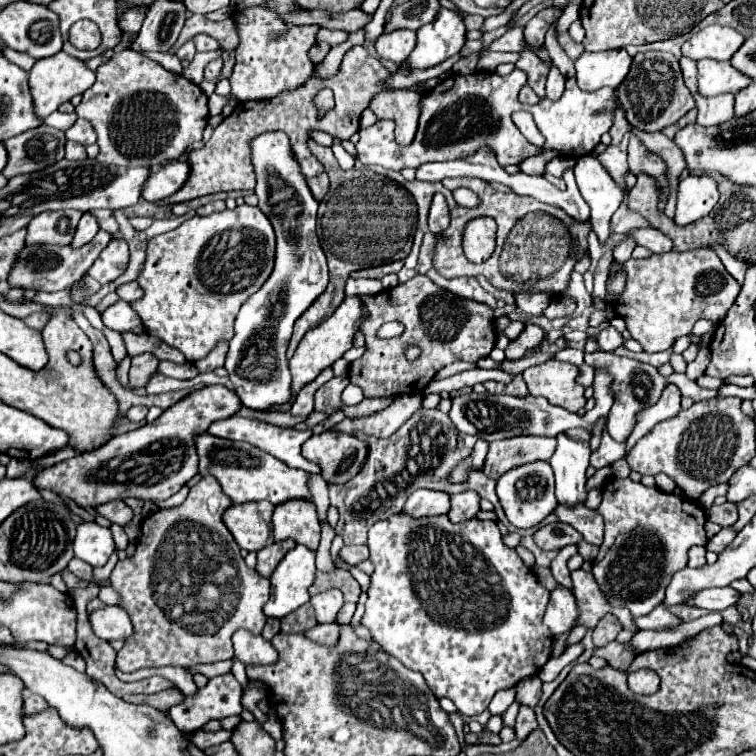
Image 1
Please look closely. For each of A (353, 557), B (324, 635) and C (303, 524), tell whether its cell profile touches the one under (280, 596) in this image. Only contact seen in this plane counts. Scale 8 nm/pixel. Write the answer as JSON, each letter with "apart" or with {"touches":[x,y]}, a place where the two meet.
{"A":"apart","B":"apart","C":{"touches":[306,546]}}

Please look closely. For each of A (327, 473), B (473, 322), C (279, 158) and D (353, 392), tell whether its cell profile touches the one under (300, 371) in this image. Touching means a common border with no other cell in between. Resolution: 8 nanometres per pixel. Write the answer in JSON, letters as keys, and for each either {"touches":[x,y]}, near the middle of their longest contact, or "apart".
{"A":"apart","B":{"touches":[364,310]},"C":{"touches":[290,379]},"D":"apart"}

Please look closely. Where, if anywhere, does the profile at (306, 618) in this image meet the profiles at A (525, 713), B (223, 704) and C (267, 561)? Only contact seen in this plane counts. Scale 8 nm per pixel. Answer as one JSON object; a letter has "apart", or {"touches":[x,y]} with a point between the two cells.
{"A":"apart","B":"apart","C":"apart"}

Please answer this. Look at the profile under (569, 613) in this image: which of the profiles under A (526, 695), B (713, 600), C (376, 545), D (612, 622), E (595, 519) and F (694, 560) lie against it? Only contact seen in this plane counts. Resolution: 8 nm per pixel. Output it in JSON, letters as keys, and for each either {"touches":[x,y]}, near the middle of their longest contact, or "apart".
{"A":"apart","B":"apart","C":{"touches":[543,616]},"D":"apart","E":"apart","F":"apart"}

